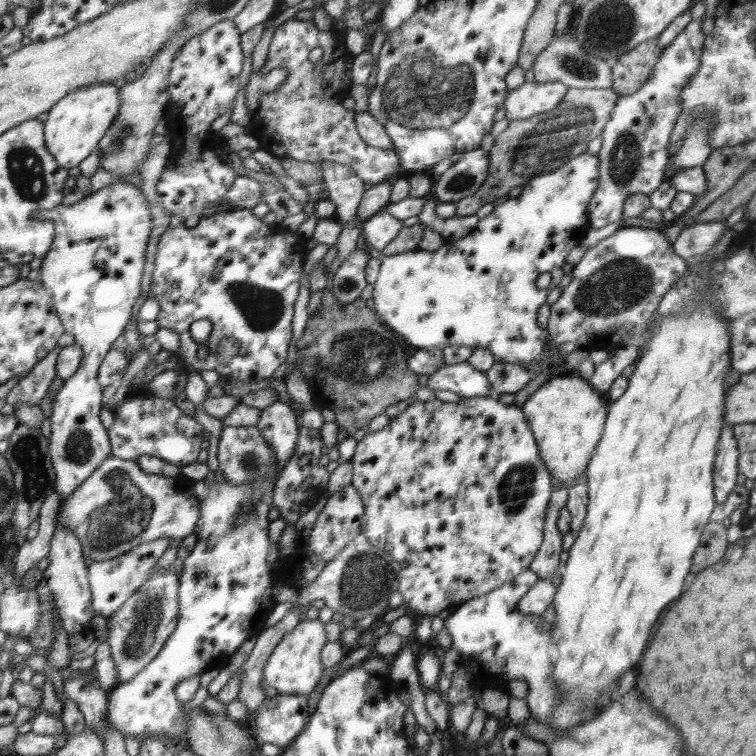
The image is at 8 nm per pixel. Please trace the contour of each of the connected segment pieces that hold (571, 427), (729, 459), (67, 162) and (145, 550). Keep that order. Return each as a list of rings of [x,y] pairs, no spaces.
[[[563,374],[542,384],[530,394],[522,409],[534,431],[539,456],[551,471],[552,479],[558,479],[569,489],[574,478],[586,472],[599,447],[606,420],[606,406],[602,398],[581,377]]]
[[[724,426],[721,437],[714,470],[714,493],[717,503],[723,503],[732,492],[737,484],[739,473],[740,453],[737,450],[736,440],[734,440],[733,428]]]
[[[100,83],[72,89],[48,112],[45,123],[47,149],[55,155],[61,167],[74,168],[97,150],[101,138],[118,117],[121,101],[119,87],[120,84],[116,83]]]
[[[159,538],[136,546],[135,549],[128,550],[119,557],[89,562],[91,595],[94,596],[92,601],[95,612],[105,616],[115,613],[149,579],[151,570],[158,562],[158,558],[166,552],[169,544],[170,539]]]

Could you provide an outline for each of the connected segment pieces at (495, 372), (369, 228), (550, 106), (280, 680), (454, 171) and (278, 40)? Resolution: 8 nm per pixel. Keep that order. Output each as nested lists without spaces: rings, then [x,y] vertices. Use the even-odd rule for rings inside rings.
[[[495,362],[485,374],[491,382],[489,396],[495,399],[504,393],[516,394],[530,382],[529,370],[507,362]]]
[[[385,209],[364,220],[362,224],[361,244],[374,255],[381,250],[400,232],[403,221],[392,216]]]
[[[525,81],[520,87],[508,91],[504,102],[506,119],[519,121],[551,113],[559,107],[559,102],[566,99],[567,90],[563,82],[539,83]]]
[[[306,619],[301,621],[274,647],[263,668],[263,679],[278,693],[285,695],[306,695],[314,690],[320,674],[324,670],[320,662],[320,650],[326,645],[326,631],[320,619]]]
[[[483,149],[464,152],[463,158],[441,175],[434,177],[432,196],[437,202],[458,202],[472,196],[489,173],[488,152]]]
[[[291,18],[285,21],[274,31],[266,62],[262,66],[262,74],[270,71],[284,70],[286,73],[285,81],[272,92],[263,94],[259,101],[259,110],[254,113],[249,121],[250,128],[248,134],[254,136],[259,142],[259,148],[270,152],[276,158],[284,160],[293,158],[304,162],[313,162],[318,166],[328,161],[348,165],[356,173],[360,180],[365,181],[366,185],[373,186],[380,183],[380,180],[388,180],[390,174],[396,172],[398,168],[398,155],[392,151],[387,152],[383,148],[378,148],[366,144],[360,140],[359,131],[355,127],[356,113],[353,110],[346,110],[342,101],[350,96],[348,90],[342,90],[342,72],[344,72],[344,48],[340,50],[340,42],[336,40],[338,46],[322,46],[323,30],[314,24],[313,19],[299,20]],[[316,47],[323,48],[323,55],[319,62],[312,64],[309,60],[309,52]]]

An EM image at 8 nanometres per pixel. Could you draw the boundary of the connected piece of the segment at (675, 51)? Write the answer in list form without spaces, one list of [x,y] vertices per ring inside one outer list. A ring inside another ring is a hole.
[[[703,20],[688,23],[682,32],[663,50],[653,75],[630,96],[622,96],[602,136],[599,158],[599,188],[588,203],[589,228],[598,230],[620,221],[623,206],[632,194],[652,194],[666,180],[664,172],[670,159],[667,146],[676,121],[683,113],[683,89],[699,72],[706,35]]]

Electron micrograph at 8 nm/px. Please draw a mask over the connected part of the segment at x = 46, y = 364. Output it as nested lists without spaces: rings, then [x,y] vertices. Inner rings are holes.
[[[56,346],[52,353],[43,359],[35,369],[26,377],[20,379],[14,389],[7,396],[7,403],[14,408],[18,403],[26,403],[29,405],[38,405],[40,400],[44,398],[53,384],[56,376],[56,363],[58,354],[60,354],[60,346]]]

